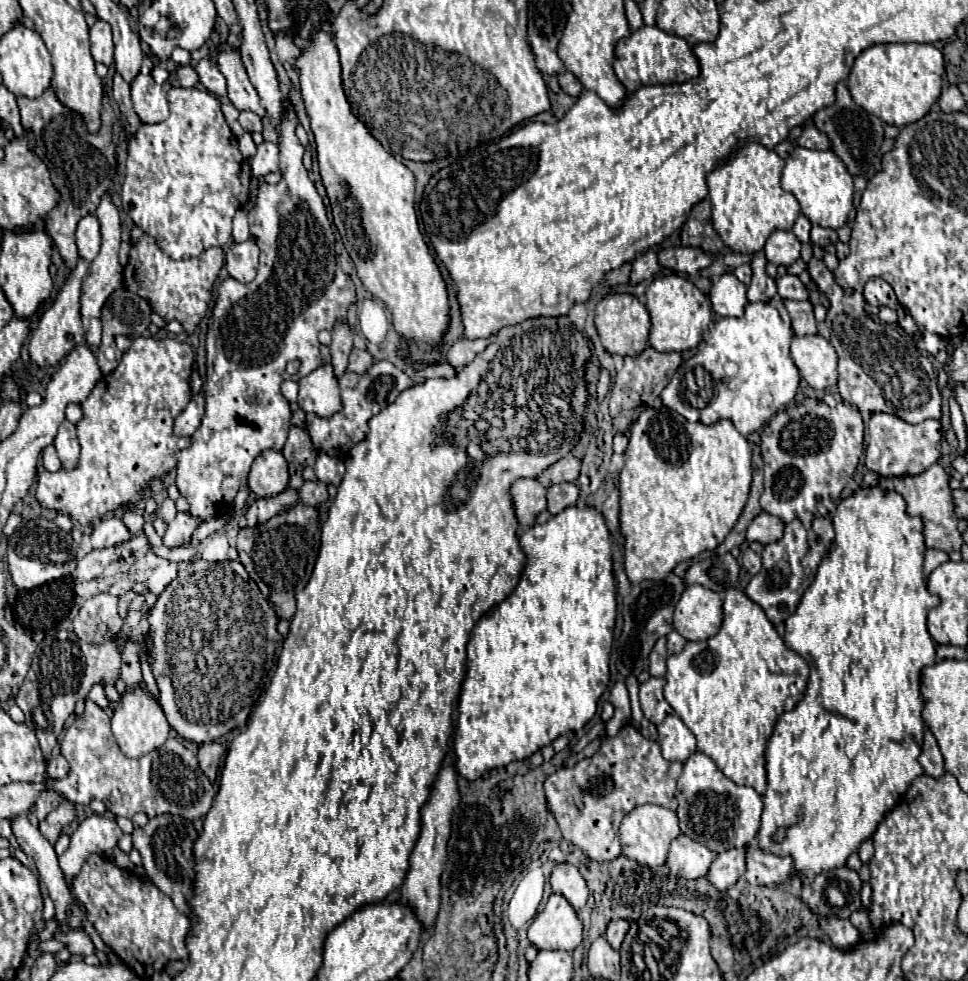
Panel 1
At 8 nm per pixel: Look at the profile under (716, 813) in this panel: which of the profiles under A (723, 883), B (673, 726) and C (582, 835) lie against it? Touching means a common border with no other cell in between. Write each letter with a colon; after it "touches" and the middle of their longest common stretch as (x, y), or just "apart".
A: touches (730, 849)
B: touches (689, 756)
C: touches (676, 787)

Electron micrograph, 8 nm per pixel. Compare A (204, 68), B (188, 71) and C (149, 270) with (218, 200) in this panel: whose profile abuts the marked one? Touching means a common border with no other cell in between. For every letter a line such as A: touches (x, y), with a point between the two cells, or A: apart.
A: touches (209, 91)
B: touches (183, 86)
C: touches (179, 259)

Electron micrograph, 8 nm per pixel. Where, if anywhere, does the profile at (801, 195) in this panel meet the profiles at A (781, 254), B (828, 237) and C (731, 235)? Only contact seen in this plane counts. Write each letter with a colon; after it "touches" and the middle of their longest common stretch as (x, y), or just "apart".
A: apart
B: touches (825, 227)
C: touches (789, 191)

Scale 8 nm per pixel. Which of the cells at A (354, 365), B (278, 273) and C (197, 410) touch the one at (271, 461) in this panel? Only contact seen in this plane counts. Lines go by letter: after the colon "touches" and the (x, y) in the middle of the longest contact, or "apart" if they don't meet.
A: apart
B: touches (257, 456)
C: apart

